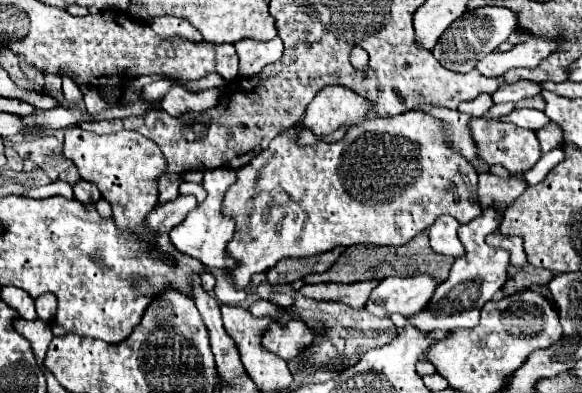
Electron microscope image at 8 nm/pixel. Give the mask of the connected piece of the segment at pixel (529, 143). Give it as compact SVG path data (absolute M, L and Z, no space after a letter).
M482 117L472 119L468 123L468 127L470 127L470 135L478 147L478 159L486 161L488 165L506 167L514 177L518 177L518 181L520 181L520 173L524 173L524 169L530 169L541 157L540 144L532 129L522 129L516 125L482 119Z

